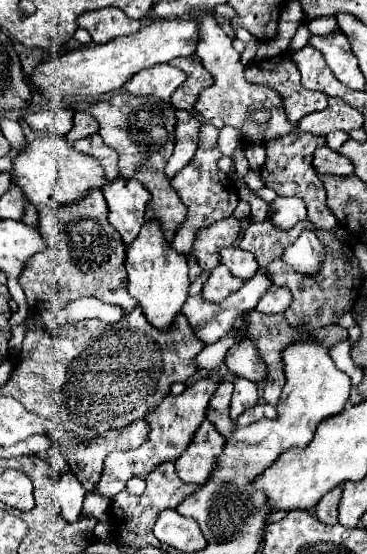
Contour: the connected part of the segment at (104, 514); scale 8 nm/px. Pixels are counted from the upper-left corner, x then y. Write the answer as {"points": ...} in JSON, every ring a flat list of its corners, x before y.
{"points":[[88,493,82,515,92,515,98,521,110,521,110,507,112,507,110,499,104,499,102,495,96,495,96,493]]}

